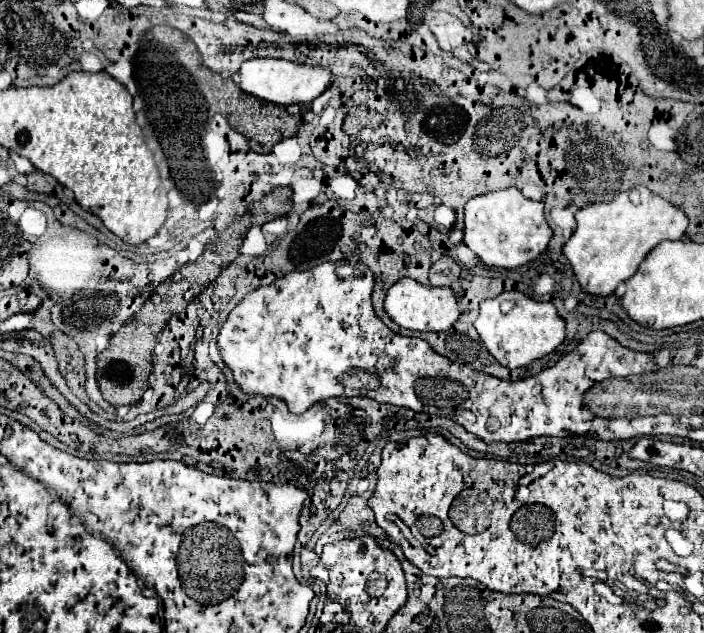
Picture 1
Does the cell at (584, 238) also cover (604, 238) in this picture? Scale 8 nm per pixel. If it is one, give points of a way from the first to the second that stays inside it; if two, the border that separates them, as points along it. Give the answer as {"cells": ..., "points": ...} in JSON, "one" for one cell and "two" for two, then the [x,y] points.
{"cells":"one","points":[[594,232]]}

